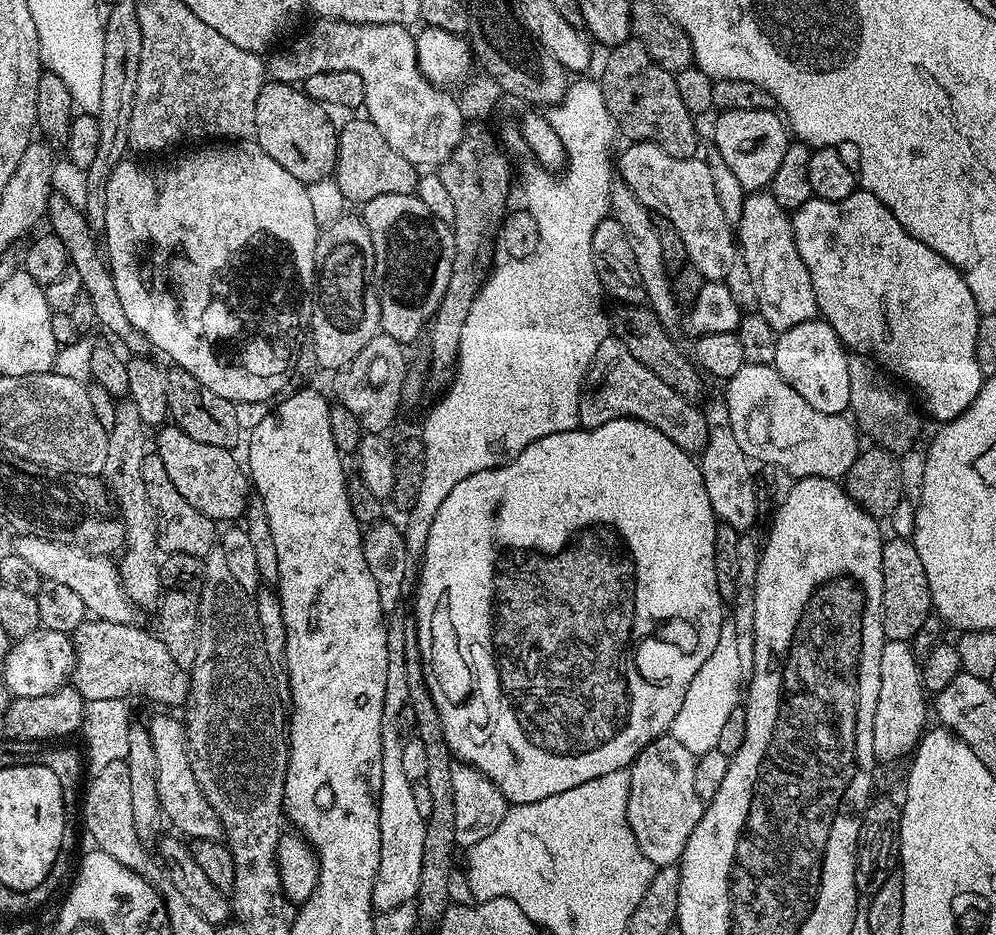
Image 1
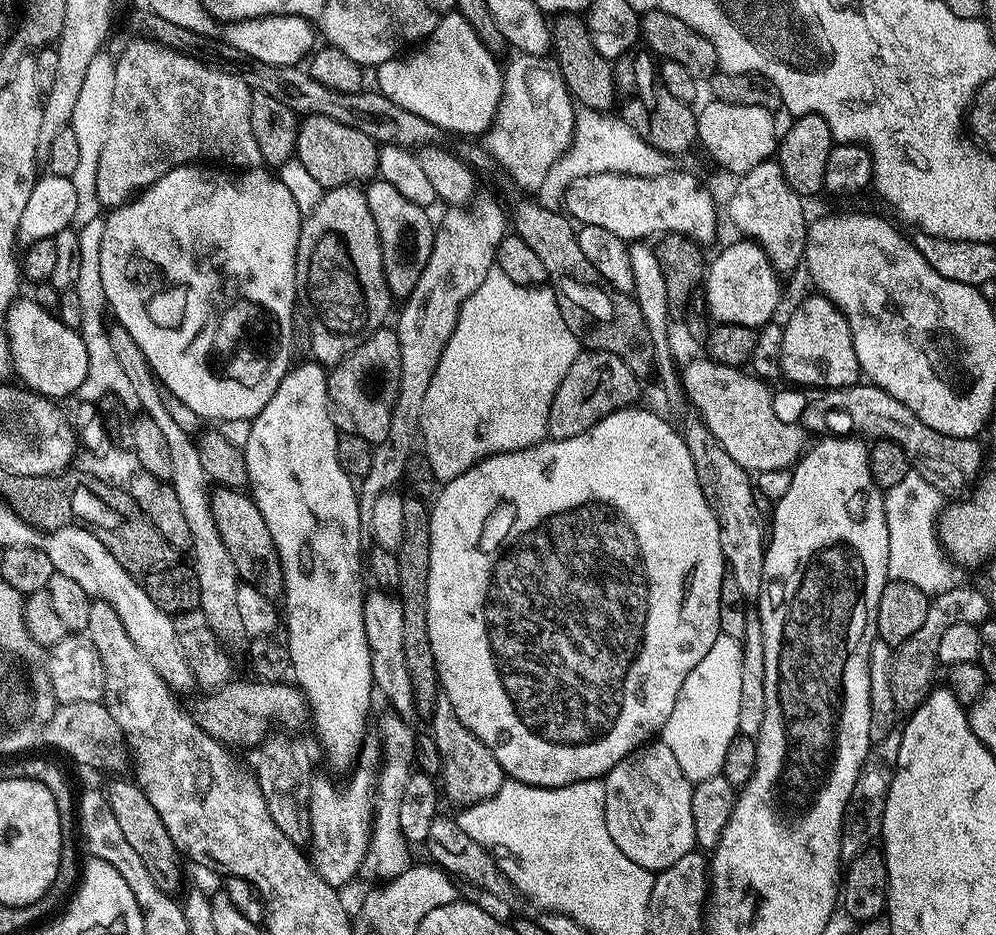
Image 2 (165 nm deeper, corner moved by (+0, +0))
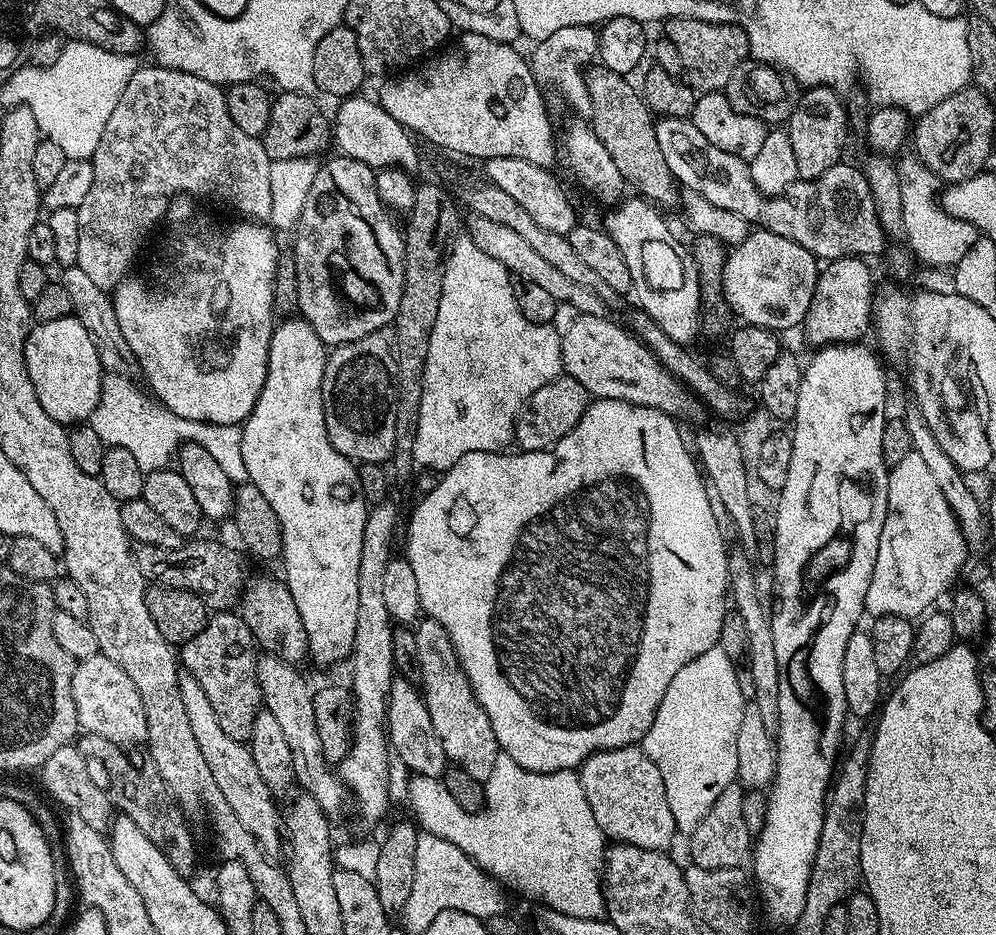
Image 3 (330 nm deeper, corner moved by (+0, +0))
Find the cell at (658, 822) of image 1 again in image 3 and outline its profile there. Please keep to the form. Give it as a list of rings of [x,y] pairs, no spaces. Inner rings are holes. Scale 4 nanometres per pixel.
[[[629,746],[595,752],[584,759],[578,771],[582,790],[586,790],[586,802],[590,802],[590,810],[594,810],[594,822],[598,822],[609,841],[642,846],[642,850],[655,852],[671,849],[672,839],[678,836],[674,814],[670,814],[670,806],[666,802],[666,786],[662,782],[662,774],[658,774],[658,766],[654,766],[643,747]]]

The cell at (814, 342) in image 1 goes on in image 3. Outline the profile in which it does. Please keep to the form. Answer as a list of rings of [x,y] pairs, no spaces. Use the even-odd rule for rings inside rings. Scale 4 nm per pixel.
[[[847,256],[846,258],[838,258],[837,260],[829,260],[819,269],[816,277],[816,285],[814,286],[814,294],[810,298],[810,306],[808,313],[802,325],[804,336],[810,343],[816,344],[812,346],[827,346],[830,344],[839,344],[841,342],[860,342],[865,339],[864,335],[869,334],[870,329],[873,327],[873,309],[874,309],[874,295],[872,296],[872,272],[868,269],[869,261],[858,256]]]

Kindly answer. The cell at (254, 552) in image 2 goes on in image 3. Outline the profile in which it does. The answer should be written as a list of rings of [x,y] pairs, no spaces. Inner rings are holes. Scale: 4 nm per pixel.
[[[256,576],[245,583],[244,594],[238,605],[238,615],[250,626],[252,638],[261,649],[273,656],[280,656],[291,664],[299,665],[303,656],[309,655],[308,635],[298,614],[298,605],[294,603],[294,594],[290,594],[283,579],[275,580],[272,576]]]

